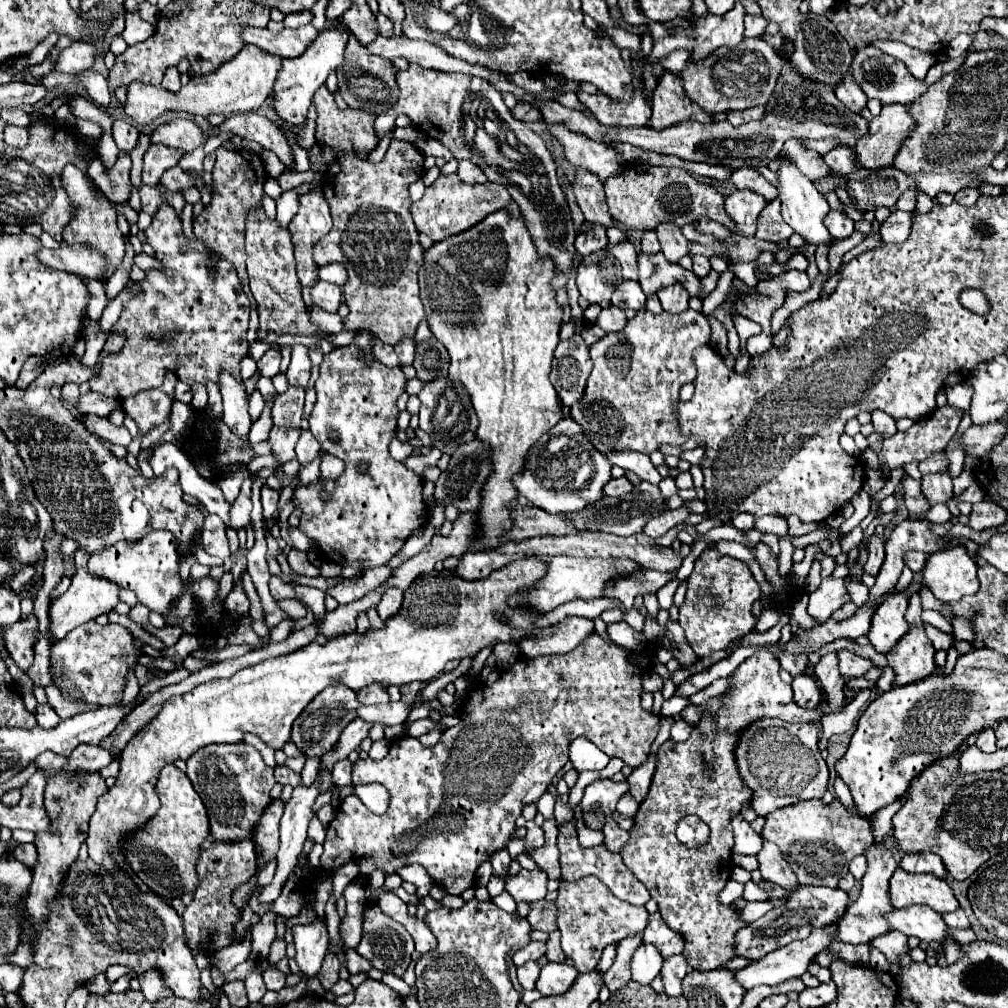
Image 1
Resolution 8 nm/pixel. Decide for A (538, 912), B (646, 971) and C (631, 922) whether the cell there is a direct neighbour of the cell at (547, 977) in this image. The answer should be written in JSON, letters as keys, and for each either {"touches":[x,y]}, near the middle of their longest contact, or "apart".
{"A":"apart","B":"apart","C":{"touches":[573,967]}}

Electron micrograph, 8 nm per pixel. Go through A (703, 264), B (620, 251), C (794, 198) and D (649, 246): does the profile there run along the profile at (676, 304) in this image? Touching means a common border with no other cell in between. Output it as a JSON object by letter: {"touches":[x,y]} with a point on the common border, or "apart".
{"A":"apart","B":"apart","C":"apart","D":"apart"}

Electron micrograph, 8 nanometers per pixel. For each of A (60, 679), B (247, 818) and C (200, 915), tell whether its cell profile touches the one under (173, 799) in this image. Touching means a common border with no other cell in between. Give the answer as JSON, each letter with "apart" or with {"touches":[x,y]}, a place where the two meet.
{"A":"apart","B":{"touches":[202,802]},"C":{"touches":[196,862]}}

